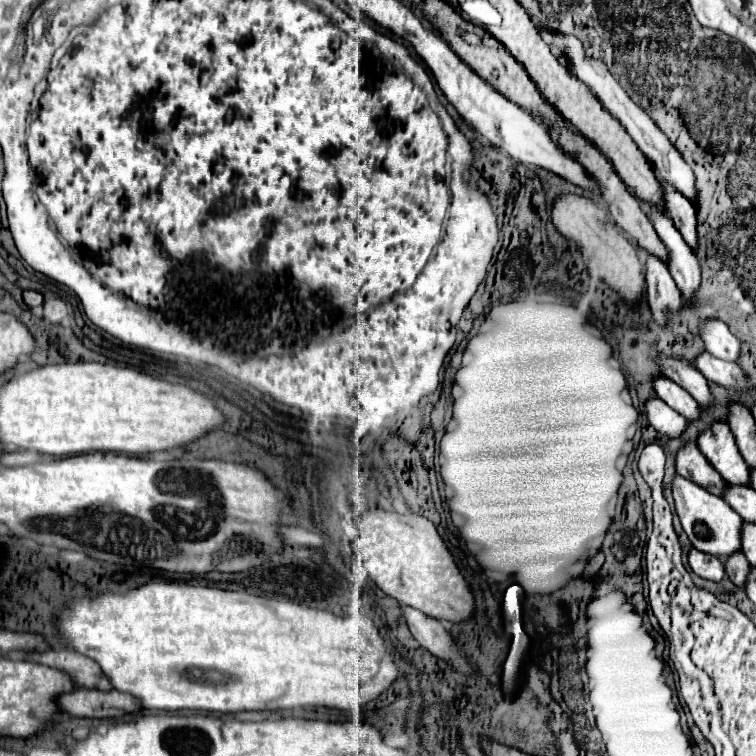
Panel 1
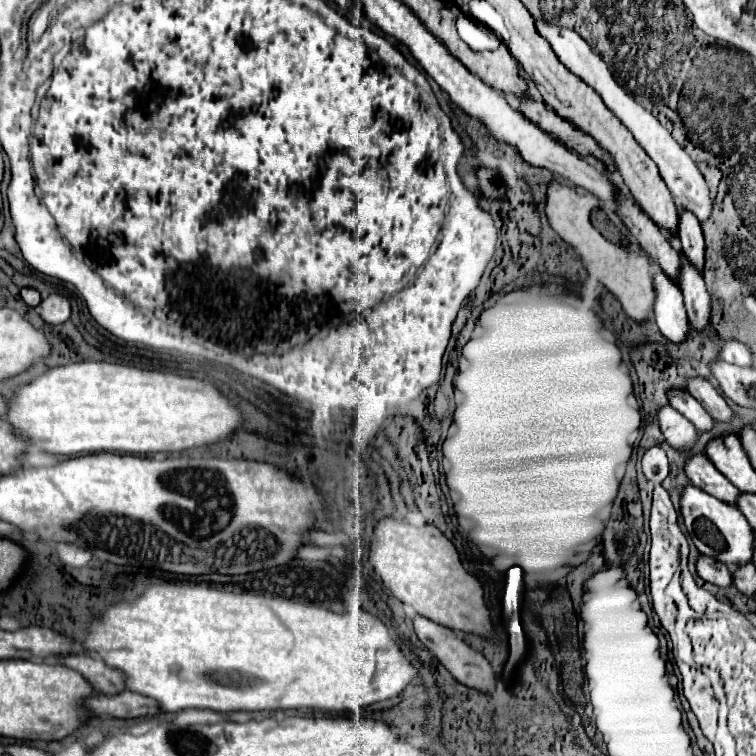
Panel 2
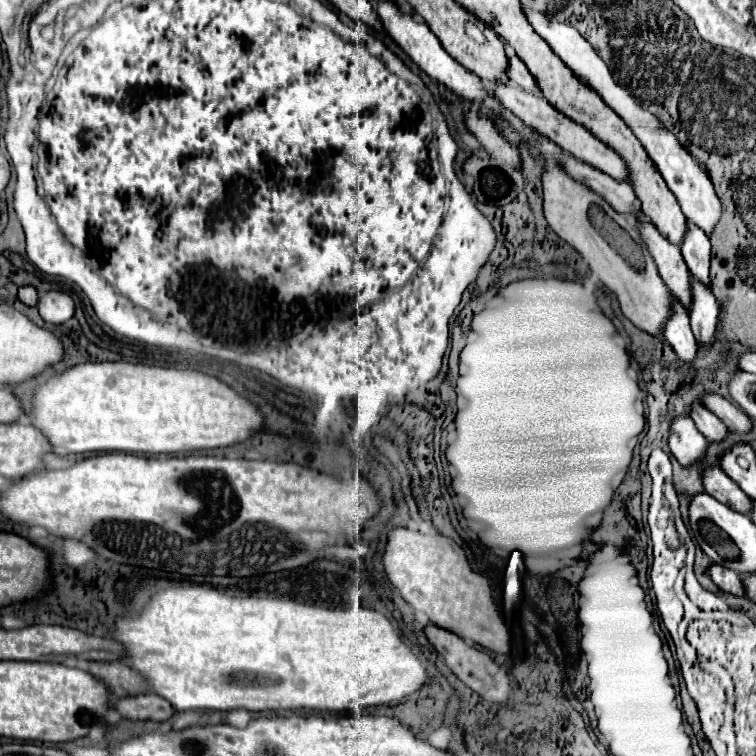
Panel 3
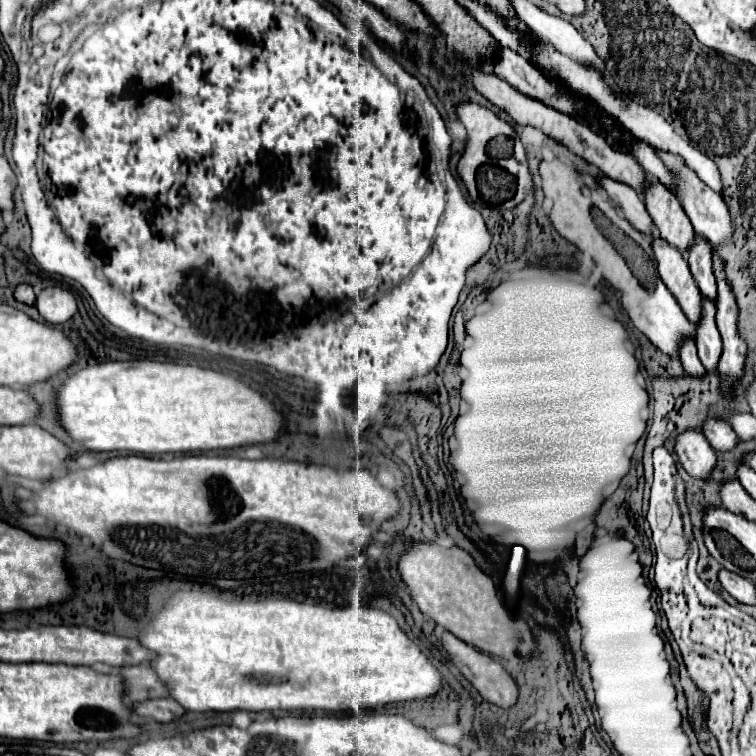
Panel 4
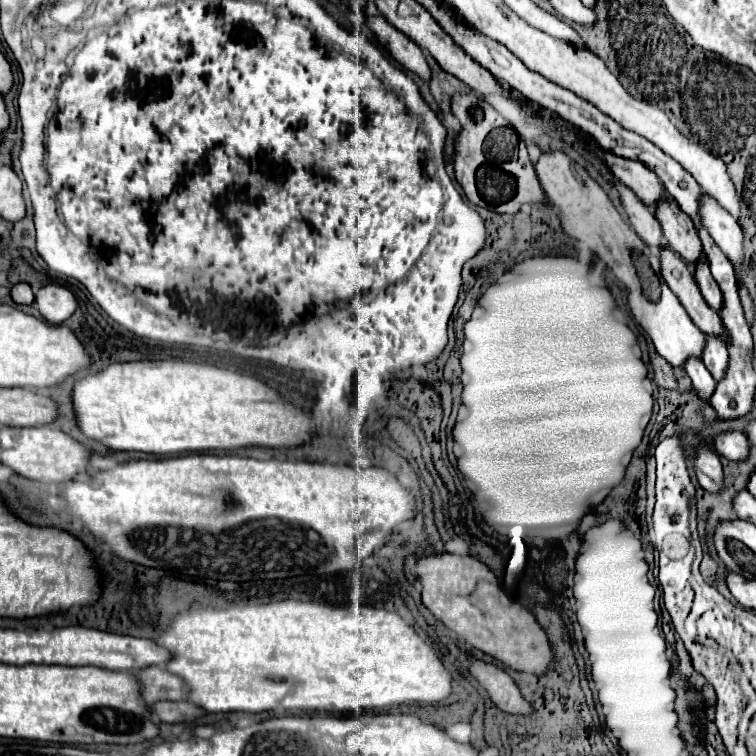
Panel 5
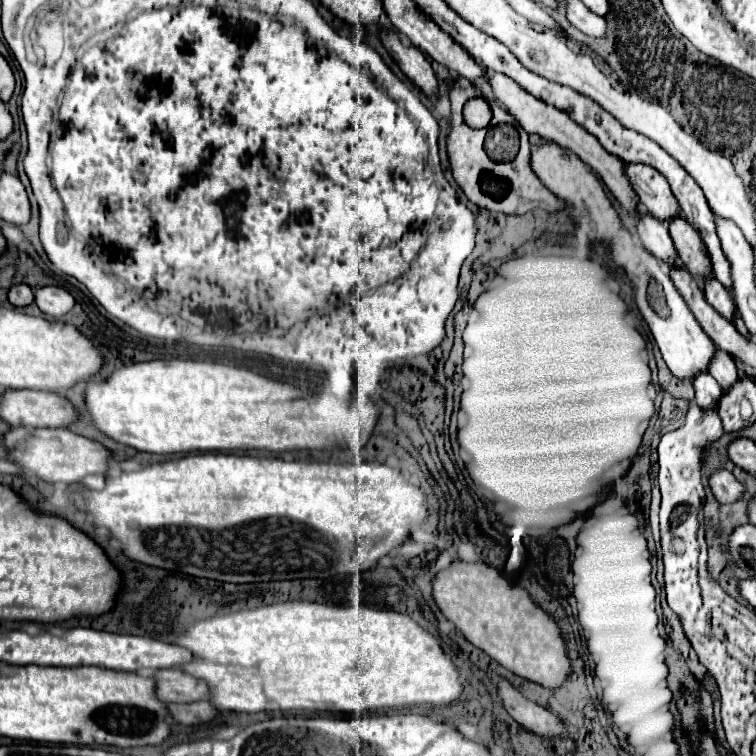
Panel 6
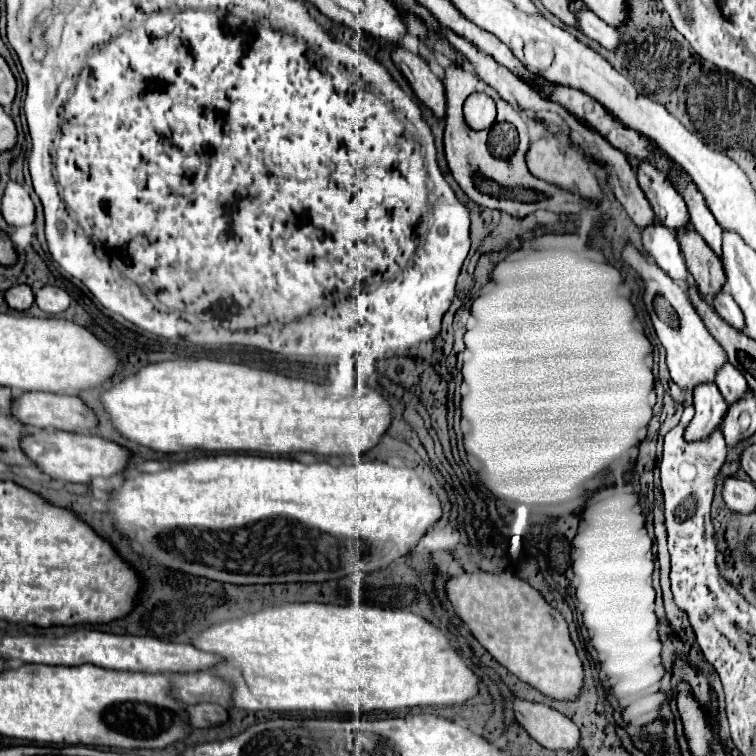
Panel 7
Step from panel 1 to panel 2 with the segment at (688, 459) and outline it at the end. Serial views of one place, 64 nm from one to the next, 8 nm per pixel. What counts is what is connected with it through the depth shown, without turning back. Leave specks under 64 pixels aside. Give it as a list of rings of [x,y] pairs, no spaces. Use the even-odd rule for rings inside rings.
[[[694,456],[692,460],[688,460],[686,476],[692,480],[694,486],[702,488],[704,492],[712,494],[714,498],[736,506],[736,502],[740,498],[740,490],[732,482],[728,482],[706,456]]]

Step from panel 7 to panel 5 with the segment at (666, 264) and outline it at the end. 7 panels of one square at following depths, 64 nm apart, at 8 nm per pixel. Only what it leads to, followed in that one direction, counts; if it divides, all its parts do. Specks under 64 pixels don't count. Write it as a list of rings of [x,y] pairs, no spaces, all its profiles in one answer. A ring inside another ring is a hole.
[[[620,184],[620,188],[616,188],[622,206],[626,208],[626,214],[630,216],[630,224],[636,230],[636,234],[650,246],[650,248],[664,248],[666,240],[662,234],[662,226],[656,220],[656,216],[652,212],[648,212],[648,208],[644,208],[644,204],[640,204],[640,200],[636,200],[636,194],[626,188],[624,184]]]

